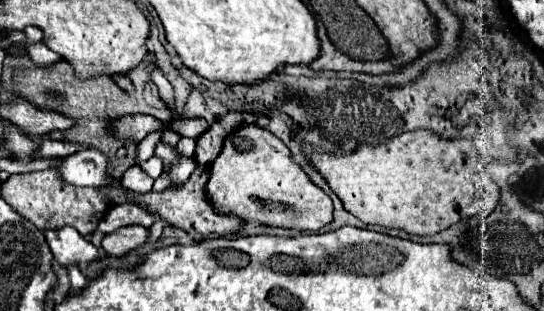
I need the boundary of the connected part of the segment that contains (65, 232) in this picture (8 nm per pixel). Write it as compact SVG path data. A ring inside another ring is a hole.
M66 227L66 229L58 229L58 231L46 231L44 235L52 249L54 259L62 267L78 265L78 263L92 263L92 261L100 259L98 249L90 241L82 239L82 235L76 233L76 229Z

